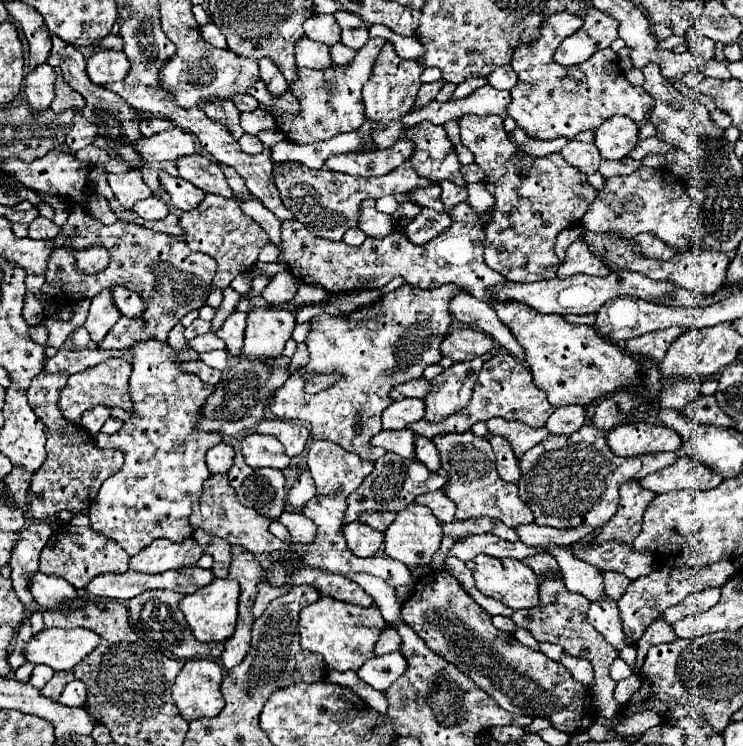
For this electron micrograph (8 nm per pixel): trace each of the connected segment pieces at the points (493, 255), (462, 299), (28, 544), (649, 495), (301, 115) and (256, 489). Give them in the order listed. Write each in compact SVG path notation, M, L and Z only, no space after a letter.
M465 115L459 119L461 127L461 143L475 155L475 163L485 171L485 187L495 195L493 221L485 227L485 263L501 273L507 281L533 283L551 279L561 261L557 257L549 257L549 251L555 249L555 239L563 229L575 227L581 223L581 217L589 209L589 201L595 197L595 189L589 185L587 175L569 165L559 153L551 153L547 157L531 157L519 151L507 131L503 129L503 119L499 115L487 115L475 121L475 115Z
M463 291L457 297L453 297L451 315L461 323L469 323L469 325L475 323L483 333L487 333L491 339L499 341L511 355L525 361L525 349L517 343L511 329L499 321L499 317L491 305L487 305Z
M33 521L29 527L25 527L19 533L17 543L13 545L9 567L11 567L11 581L17 597L23 605L37 609L37 603L33 601L33 595L29 595L27 577L39 569L39 553L49 541L53 529L47 521Z
M627 481L619 487L619 509L615 517L601 529L601 533L593 539L593 543L601 543L605 539L619 539L625 543L633 543L633 539L641 531L641 517L655 497L653 491L643 489L639 481Z
M369 39L347 65L331 65L329 69L297 69L297 79L289 85L289 91L297 97L301 109L297 115L275 111L273 119L277 123L277 131L297 145L307 145L359 129L365 123L361 87L369 81L373 61L383 45L385 39Z
M237 451L227 475L241 505L255 509L271 521L277 521L287 511L287 483L279 469L249 467L241 451Z

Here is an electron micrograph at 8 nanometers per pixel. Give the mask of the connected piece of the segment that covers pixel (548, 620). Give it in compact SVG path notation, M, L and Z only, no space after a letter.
M549 577L541 583L539 589L539 605L535 609L523 609L513 613L513 621L517 627L525 627L537 641L549 641L555 645L561 645L569 655L575 657L585 657L593 665L593 685L591 685L591 697L596 714L607 719L613 719L619 713L619 703L613 699L616 682L611 679L609 669L613 659L617 657L617 649L609 645L603 635L589 623L587 619L587 609L589 609L589 599L569 593L563 585L561 579Z

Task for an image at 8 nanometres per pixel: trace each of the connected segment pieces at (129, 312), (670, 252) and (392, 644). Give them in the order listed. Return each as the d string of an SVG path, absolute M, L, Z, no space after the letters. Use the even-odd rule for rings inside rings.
M121 285L111 287L111 295L113 295L115 307L125 317L139 317L145 311L145 301L141 301L141 297L137 297L137 293L133 293Z
M639 233L637 237L633 237L637 243L641 243L641 253L645 253L645 257L649 259L669 259L677 253L677 249L665 245L661 239L653 237L653 233Z
M385 627L383 633L379 635L377 643L375 643L375 649L373 653L375 655L385 655L385 653L393 653L393 651L399 651L399 645L401 645L401 637L395 629L391 627Z

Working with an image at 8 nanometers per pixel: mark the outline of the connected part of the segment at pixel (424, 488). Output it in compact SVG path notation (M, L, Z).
M385 453L381 459L375 461L375 469L365 477L365 481L347 497L347 513L345 513L345 523L351 523L359 517L363 511L401 511L413 499L421 493L437 491L443 489L447 479L435 471L429 471L425 465L421 465L415 459L405 459L397 457L395 453Z

